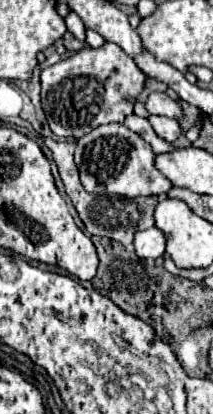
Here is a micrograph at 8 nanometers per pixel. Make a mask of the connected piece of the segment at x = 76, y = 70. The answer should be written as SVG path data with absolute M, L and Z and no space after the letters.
M112 42L96 50L84 48L72 58L44 68L40 74L42 108L50 130L60 138L78 140L102 124L124 122L124 118L132 114L132 102L144 90L144 80L146 74L142 74L134 60Z

